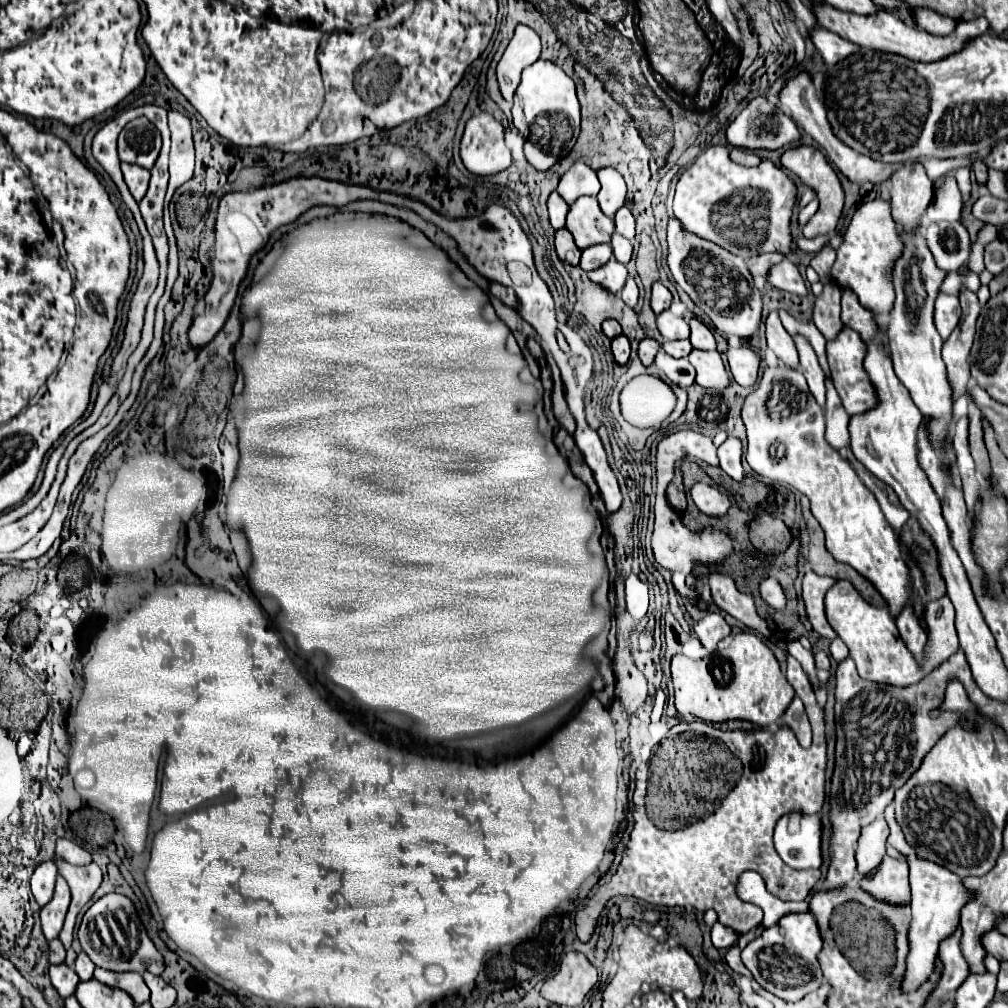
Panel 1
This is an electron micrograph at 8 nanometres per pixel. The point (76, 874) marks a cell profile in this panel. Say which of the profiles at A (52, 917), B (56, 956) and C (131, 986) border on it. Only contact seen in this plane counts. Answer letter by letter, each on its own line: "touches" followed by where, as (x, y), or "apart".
A: touches (69, 903)
B: touches (62, 943)
C: apart

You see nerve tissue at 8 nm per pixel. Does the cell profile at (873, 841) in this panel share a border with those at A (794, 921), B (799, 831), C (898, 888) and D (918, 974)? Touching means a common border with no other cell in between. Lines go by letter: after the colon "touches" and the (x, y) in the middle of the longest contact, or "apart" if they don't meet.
A: apart
B: apart
C: touches (874, 869)
D: touches (888, 827)

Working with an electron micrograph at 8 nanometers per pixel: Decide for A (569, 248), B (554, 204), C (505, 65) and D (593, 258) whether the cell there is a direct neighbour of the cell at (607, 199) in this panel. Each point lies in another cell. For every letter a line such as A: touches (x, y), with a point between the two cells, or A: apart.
A: apart
B: apart
C: apart
D: apart

